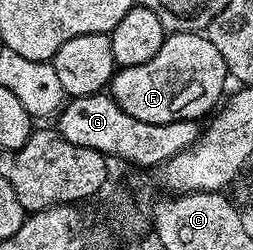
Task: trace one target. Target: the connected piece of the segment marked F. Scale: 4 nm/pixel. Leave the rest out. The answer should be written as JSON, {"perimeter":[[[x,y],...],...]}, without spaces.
{"perimeter":[[[170,33],[148,63],[119,68],[110,80],[108,92],[128,115],[143,123],[198,121],[223,100],[226,81],[226,64],[209,37],[202,33]]]}

